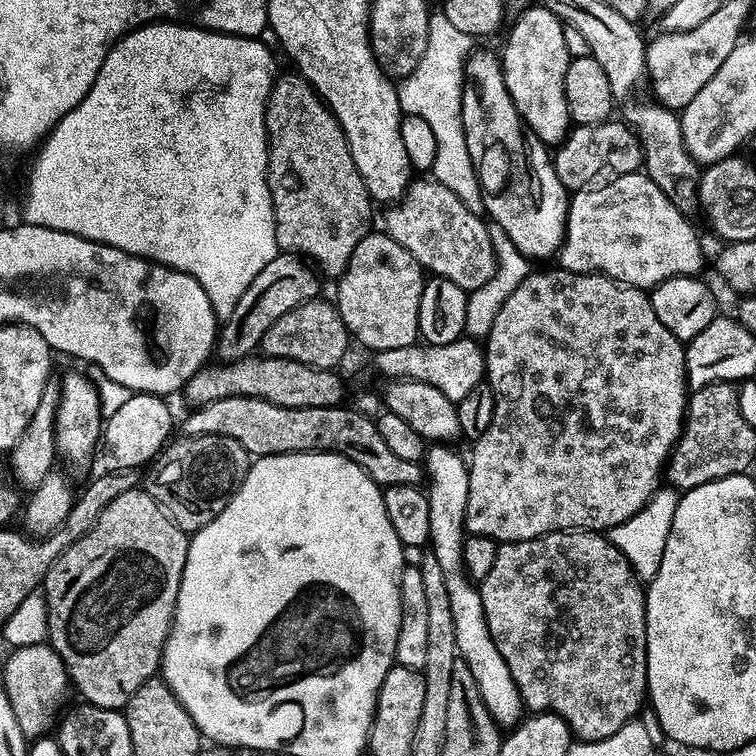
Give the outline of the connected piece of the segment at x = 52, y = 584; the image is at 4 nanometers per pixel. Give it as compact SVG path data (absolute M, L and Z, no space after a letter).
M137 486L126 490L126 494L118 494L106 510L102 510L102 518L94 522L94 526L78 542L69 546L61 556L52 563L42 585L44 601L48 607L48 639L53 650L64 659L64 665L68 671L68 678L73 689L81 692L83 699L89 704L99 708L123 709L129 698L148 680L153 679L160 672L160 659L164 653L164 643L168 632L172 629L172 615L176 613L176 599L182 582L182 570L186 566L186 554L188 553L189 533L183 532L177 524L168 517L168 513L161 508L156 499L143 487Z

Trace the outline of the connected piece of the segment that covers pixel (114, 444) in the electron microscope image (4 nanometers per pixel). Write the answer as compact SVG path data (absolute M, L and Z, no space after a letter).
M138 392L132 394L129 401L123 403L112 416L107 417L102 428L102 452L108 455L108 460L112 463L109 465L113 469L143 469L164 451L173 435L172 412L168 409L168 402L150 392Z

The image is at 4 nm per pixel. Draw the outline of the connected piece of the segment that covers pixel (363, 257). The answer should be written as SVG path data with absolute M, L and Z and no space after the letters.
M369 231L354 246L350 262L338 277L334 303L342 314L344 325L360 344L372 348L373 353L398 350L398 346L417 343L420 327L418 310L426 279L425 269L394 238L383 231Z

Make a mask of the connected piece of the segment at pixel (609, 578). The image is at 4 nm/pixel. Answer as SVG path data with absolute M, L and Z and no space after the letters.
M587 529L565 530L562 532L548 532L544 536L538 538L530 538L529 540L514 540L504 542L496 549L496 557L494 558L494 567L490 569L490 574L486 574L486 578L479 581L480 597L482 598L482 606L484 608L514 608L514 626L520 626L520 644L524 646L524 652L516 652L514 656L514 670L516 672L556 672L556 684L560 684L560 688L552 688L552 692L560 692L560 696L556 696L556 700L552 700L551 711L557 712L561 718L568 723L569 730L572 731L573 737L577 741L581 740L601 740L608 738L610 734L614 734L614 730L620 730L629 720L639 717L642 709L646 704L646 693L648 690L648 667L646 666L646 630L645 630L645 598L646 592L640 578L636 572L626 561L625 555L622 554L616 546L614 546L605 535Z

